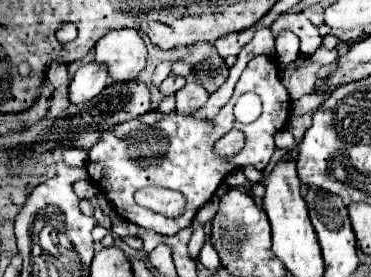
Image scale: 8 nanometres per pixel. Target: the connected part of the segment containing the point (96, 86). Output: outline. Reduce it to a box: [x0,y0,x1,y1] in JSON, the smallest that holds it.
[68,62,108,104]

